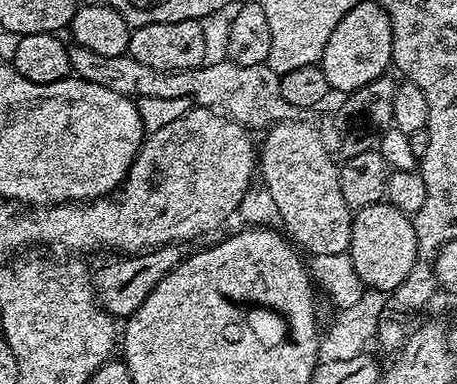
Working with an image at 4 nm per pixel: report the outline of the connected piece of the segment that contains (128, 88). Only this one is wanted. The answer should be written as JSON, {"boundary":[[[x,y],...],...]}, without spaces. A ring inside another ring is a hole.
{"boundary":[[[74,45],[70,47],[70,70],[77,78],[104,85],[104,89],[112,89],[112,93],[131,97],[186,98],[197,106],[222,112],[235,123],[254,131],[276,123],[291,122],[298,113],[297,108],[289,105],[280,93],[281,76],[266,63],[244,66],[227,59],[217,65],[193,67],[191,71],[161,71],[140,65],[140,61],[128,53],[104,57],[101,53],[92,53],[92,49]]]}

